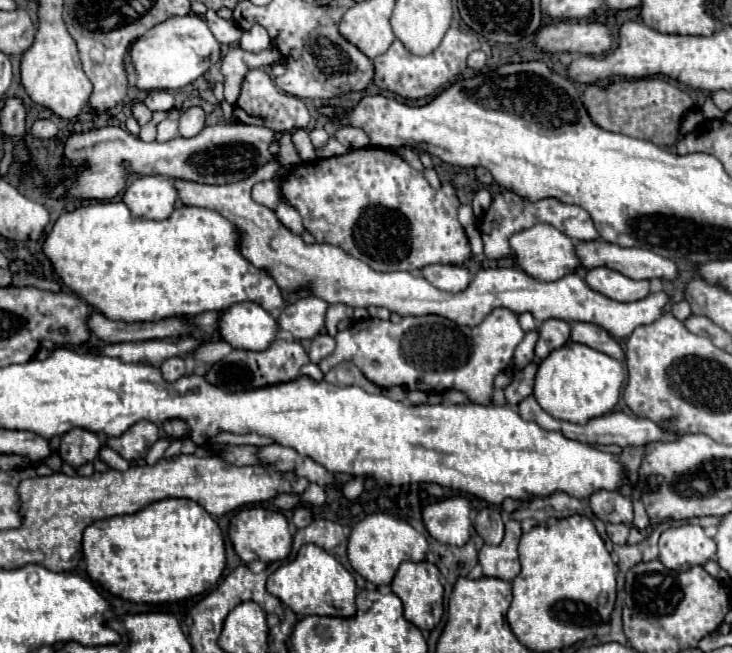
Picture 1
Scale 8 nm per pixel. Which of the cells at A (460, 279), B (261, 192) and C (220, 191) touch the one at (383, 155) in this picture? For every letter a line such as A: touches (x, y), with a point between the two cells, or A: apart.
A: touches (442, 263)
B: touches (279, 191)
C: touches (364, 260)

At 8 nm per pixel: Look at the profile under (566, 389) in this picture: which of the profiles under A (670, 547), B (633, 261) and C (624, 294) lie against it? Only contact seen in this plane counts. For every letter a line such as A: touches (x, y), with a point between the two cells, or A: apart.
A: apart
B: apart
C: apart

